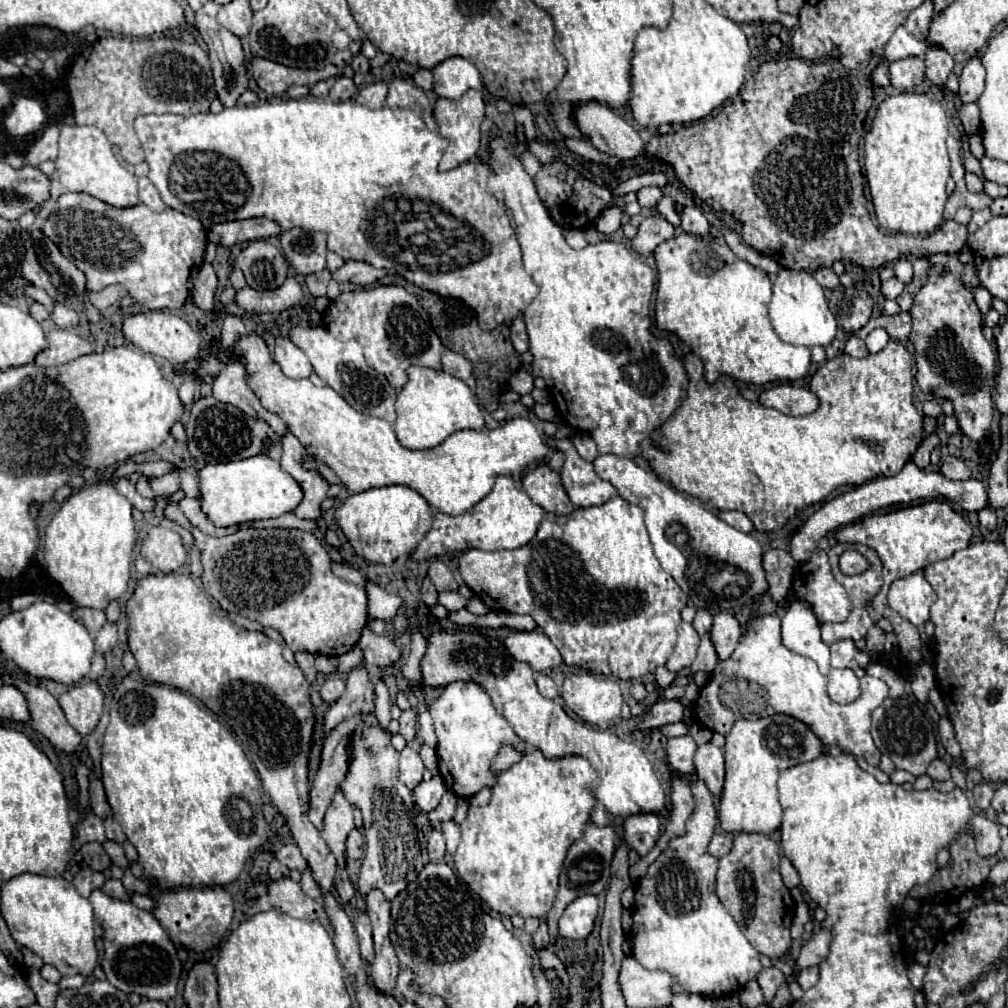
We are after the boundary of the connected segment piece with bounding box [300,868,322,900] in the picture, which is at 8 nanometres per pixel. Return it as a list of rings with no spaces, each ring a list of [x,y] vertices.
[[[306,868],[306,870],[302,872],[302,880],[300,880],[300,884],[302,884],[302,890],[304,890],[308,896],[312,896],[312,898],[316,898],[316,900],[322,898],[322,890],[320,890],[318,882],[314,880],[310,868]]]

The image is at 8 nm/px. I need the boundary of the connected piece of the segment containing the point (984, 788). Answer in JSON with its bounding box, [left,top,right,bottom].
[974,782,994,810]

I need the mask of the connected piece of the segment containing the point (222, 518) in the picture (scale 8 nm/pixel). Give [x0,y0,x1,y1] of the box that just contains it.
[198,456,302,526]

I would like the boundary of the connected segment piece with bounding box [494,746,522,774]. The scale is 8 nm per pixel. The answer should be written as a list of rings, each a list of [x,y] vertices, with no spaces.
[[[510,746],[502,748],[502,752],[498,754],[498,758],[496,758],[496,762],[494,762],[494,772],[500,774],[502,770],[506,770],[510,764],[518,762],[520,758],[522,758],[522,754],[520,754],[520,752],[514,752],[514,748],[510,748]]]

